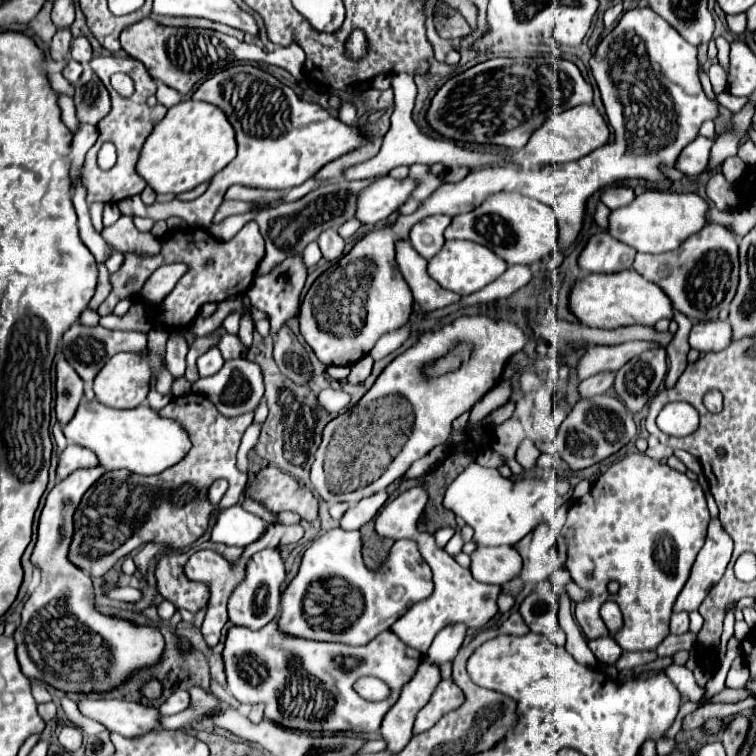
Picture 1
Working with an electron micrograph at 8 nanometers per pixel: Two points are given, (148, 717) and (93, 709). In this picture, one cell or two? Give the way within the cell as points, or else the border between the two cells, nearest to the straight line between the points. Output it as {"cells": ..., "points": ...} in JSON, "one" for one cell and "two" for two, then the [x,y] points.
{"cells":"one","points":[[121,715]]}

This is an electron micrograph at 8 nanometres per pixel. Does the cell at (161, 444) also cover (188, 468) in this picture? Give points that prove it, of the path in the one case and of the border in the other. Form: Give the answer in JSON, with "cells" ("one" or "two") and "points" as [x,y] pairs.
{"cells":"two","points":[[154,475],[165,472],[166,468],[174,467],[174,464],[179,464],[182,458],[185,458],[192,449],[192,441],[183,427]]}

